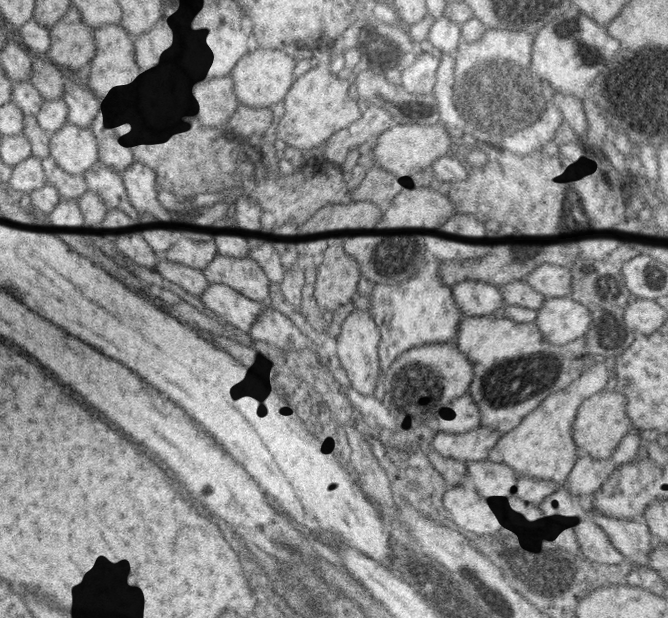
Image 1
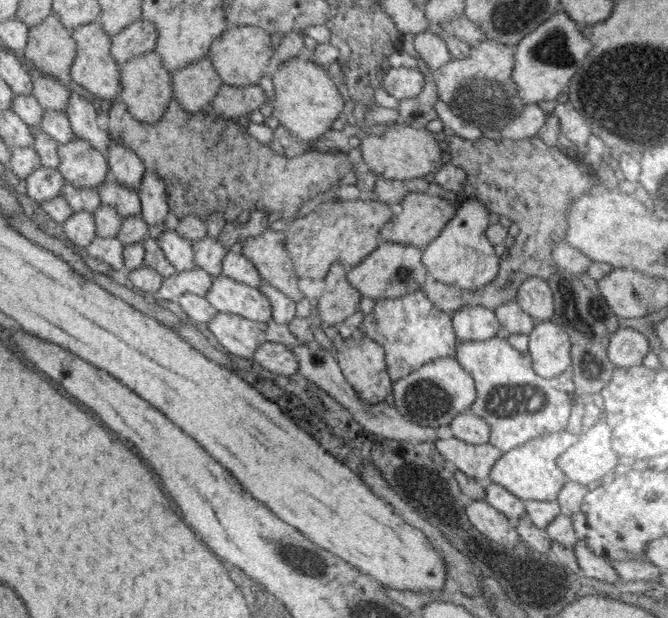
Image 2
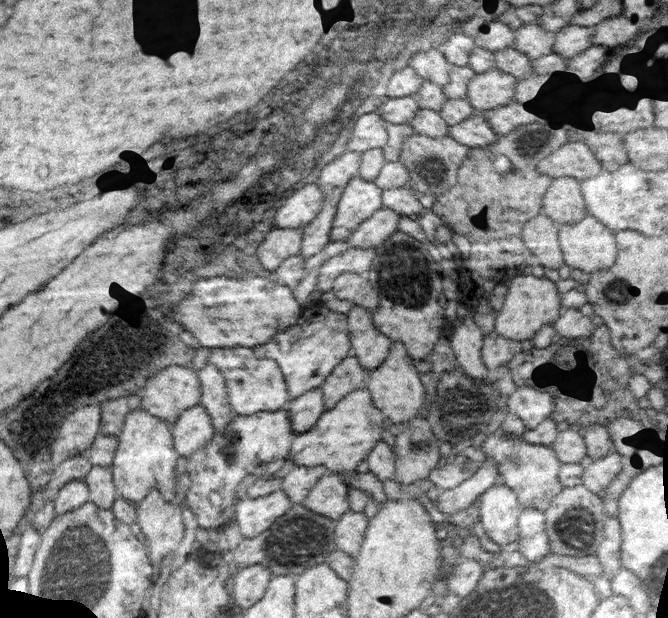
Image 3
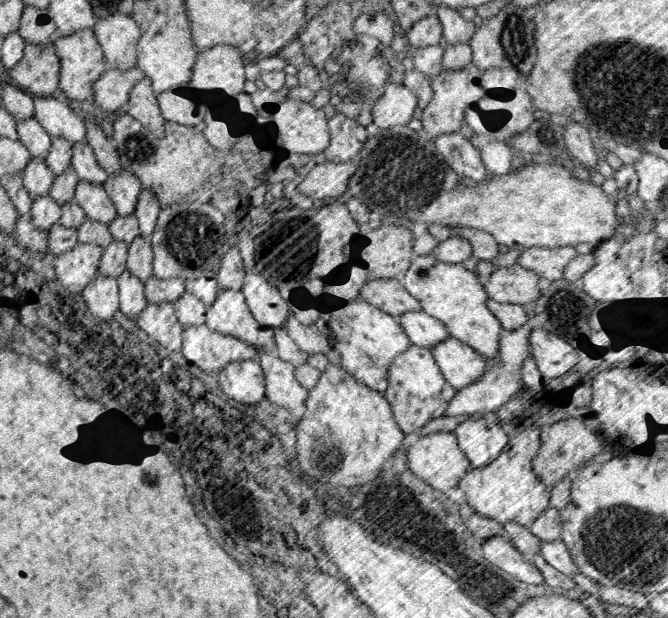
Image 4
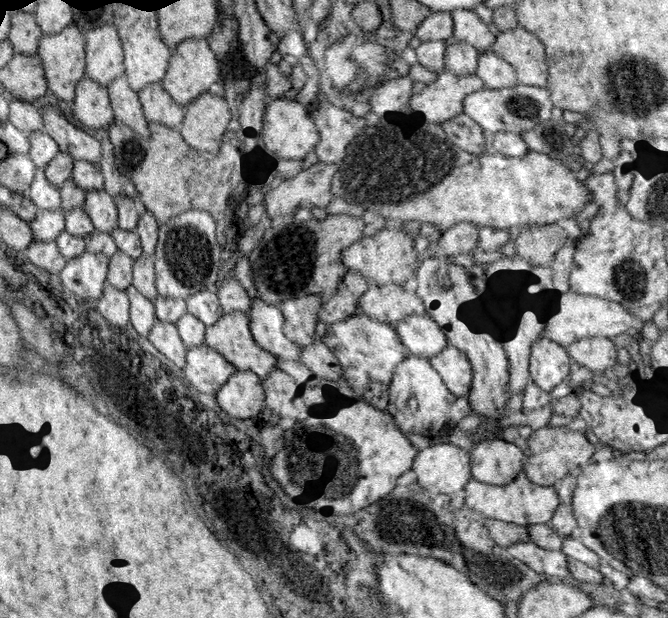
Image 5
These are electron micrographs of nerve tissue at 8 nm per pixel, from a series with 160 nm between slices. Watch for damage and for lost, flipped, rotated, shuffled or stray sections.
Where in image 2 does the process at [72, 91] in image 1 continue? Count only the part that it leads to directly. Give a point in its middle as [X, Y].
[82, 115]

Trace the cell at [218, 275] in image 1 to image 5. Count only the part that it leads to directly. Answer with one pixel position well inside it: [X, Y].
[232, 339]

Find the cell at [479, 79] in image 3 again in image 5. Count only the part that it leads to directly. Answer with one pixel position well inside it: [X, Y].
[101, 209]

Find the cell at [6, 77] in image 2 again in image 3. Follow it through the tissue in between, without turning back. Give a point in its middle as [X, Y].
[586, 65]

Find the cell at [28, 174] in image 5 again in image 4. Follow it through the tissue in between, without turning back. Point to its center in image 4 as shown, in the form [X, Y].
[8, 156]

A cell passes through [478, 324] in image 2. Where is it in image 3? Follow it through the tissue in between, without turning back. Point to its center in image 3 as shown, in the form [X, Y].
[304, 411]

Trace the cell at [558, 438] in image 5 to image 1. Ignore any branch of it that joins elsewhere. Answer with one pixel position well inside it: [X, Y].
[602, 420]

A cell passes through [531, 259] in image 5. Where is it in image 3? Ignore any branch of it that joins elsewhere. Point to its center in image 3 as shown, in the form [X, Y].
[349, 530]

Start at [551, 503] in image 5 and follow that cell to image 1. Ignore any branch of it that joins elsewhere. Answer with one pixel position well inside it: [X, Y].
[541, 446]

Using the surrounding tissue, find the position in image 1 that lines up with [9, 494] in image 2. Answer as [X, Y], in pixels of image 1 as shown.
[12, 497]

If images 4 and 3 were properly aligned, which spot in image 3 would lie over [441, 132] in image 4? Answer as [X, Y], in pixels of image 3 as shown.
[495, 450]

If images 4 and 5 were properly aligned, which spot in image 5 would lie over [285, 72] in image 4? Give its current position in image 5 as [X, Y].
[272, 64]

